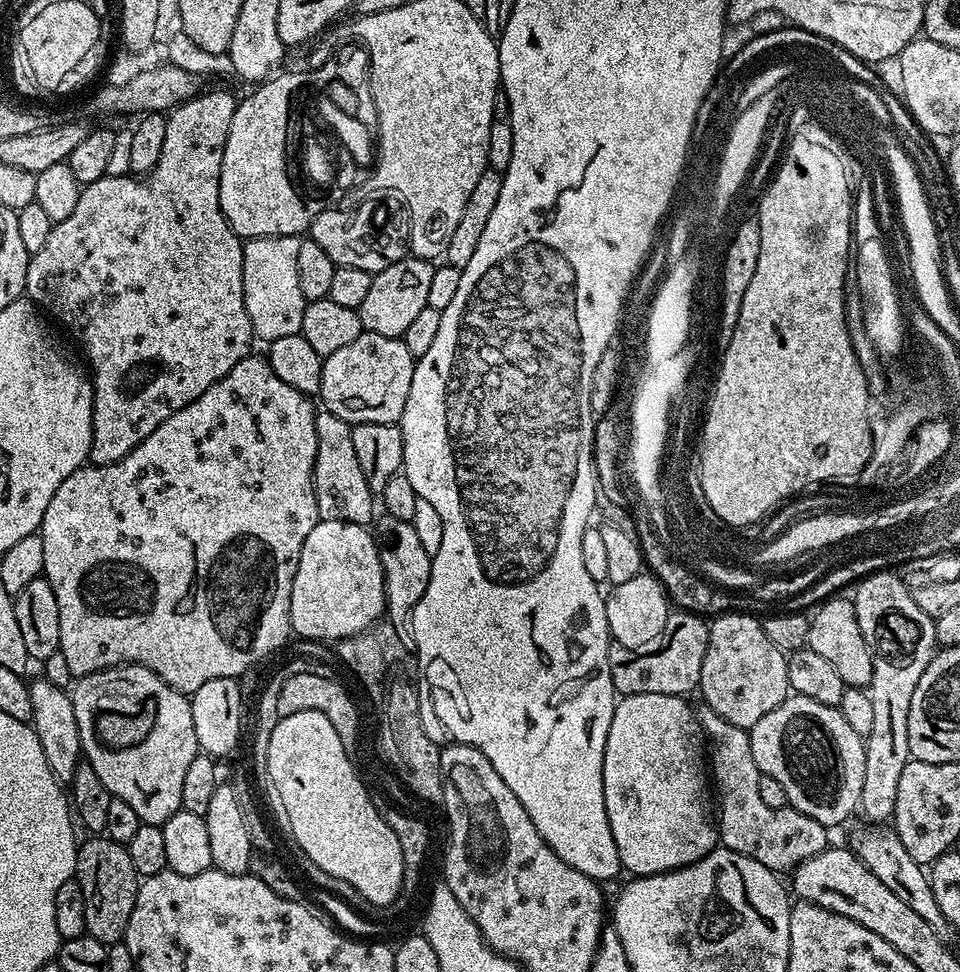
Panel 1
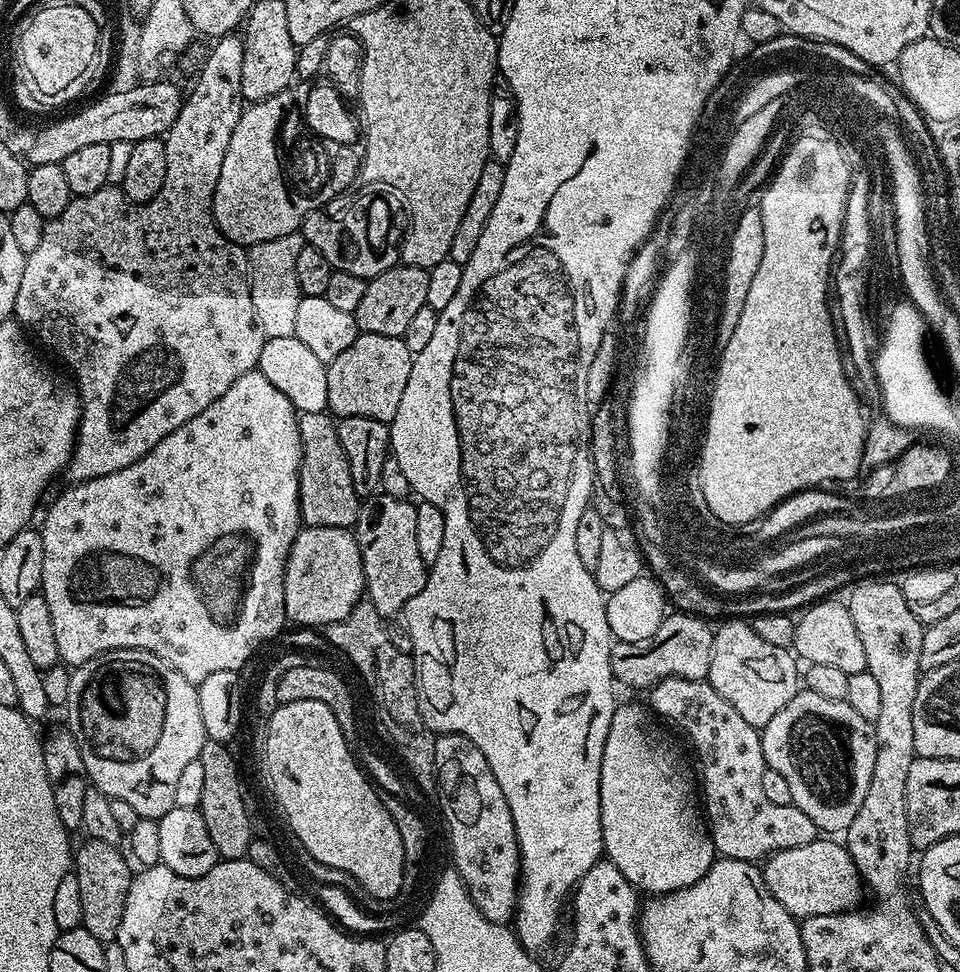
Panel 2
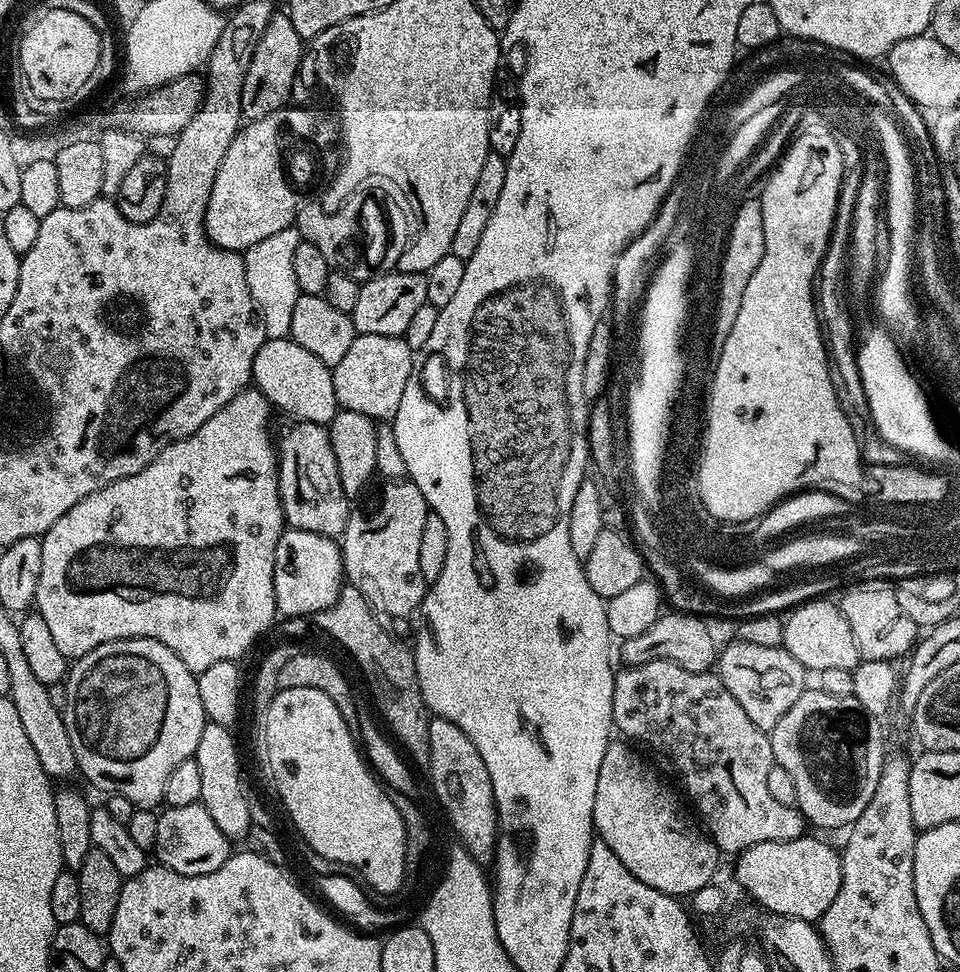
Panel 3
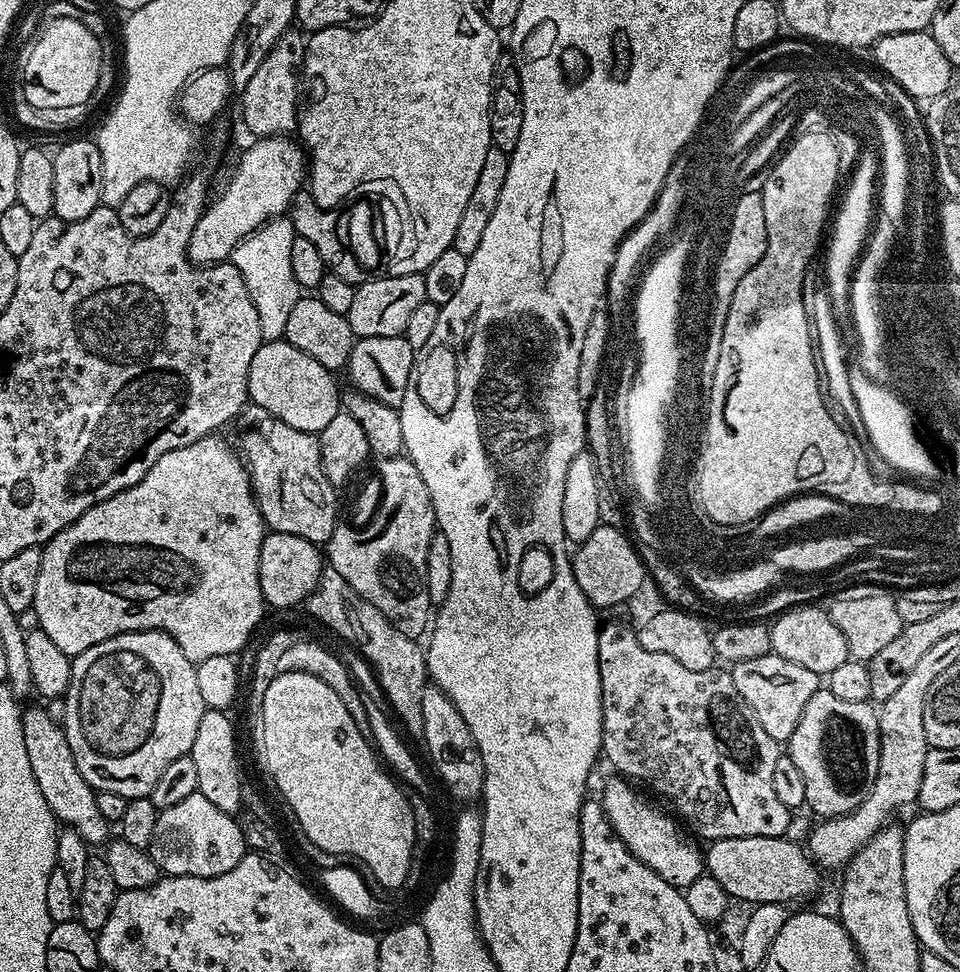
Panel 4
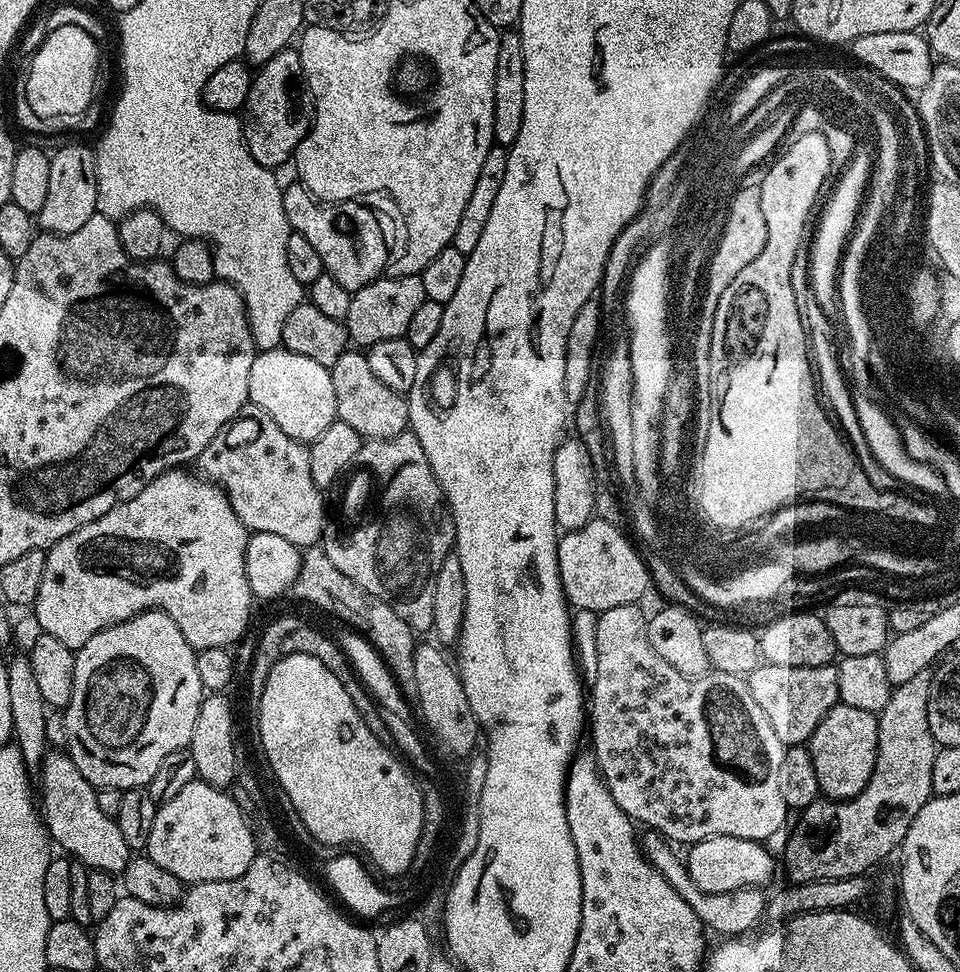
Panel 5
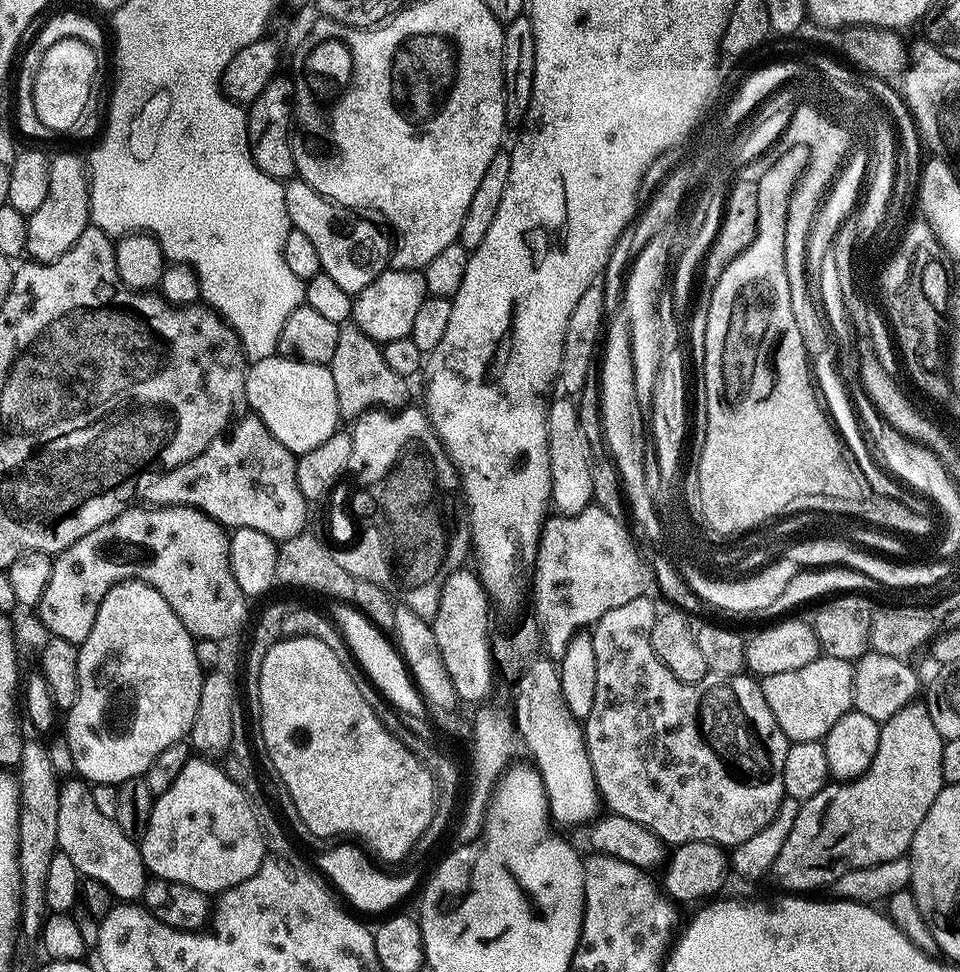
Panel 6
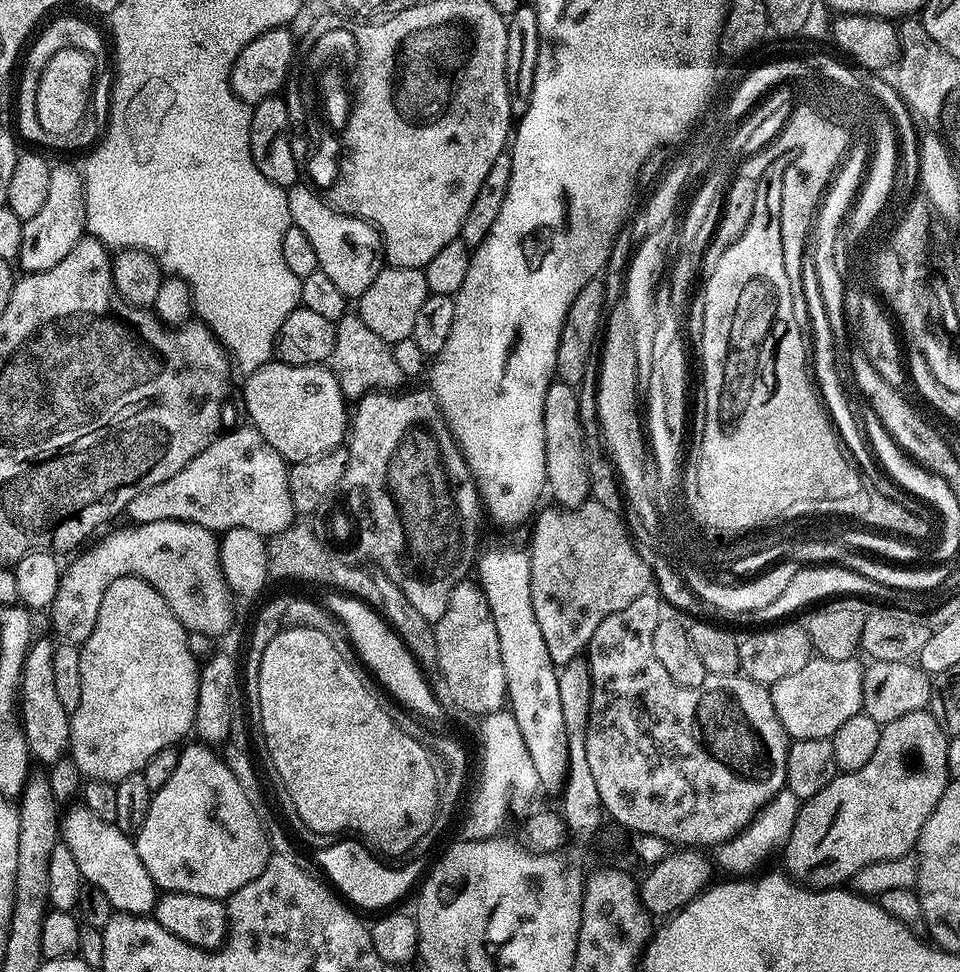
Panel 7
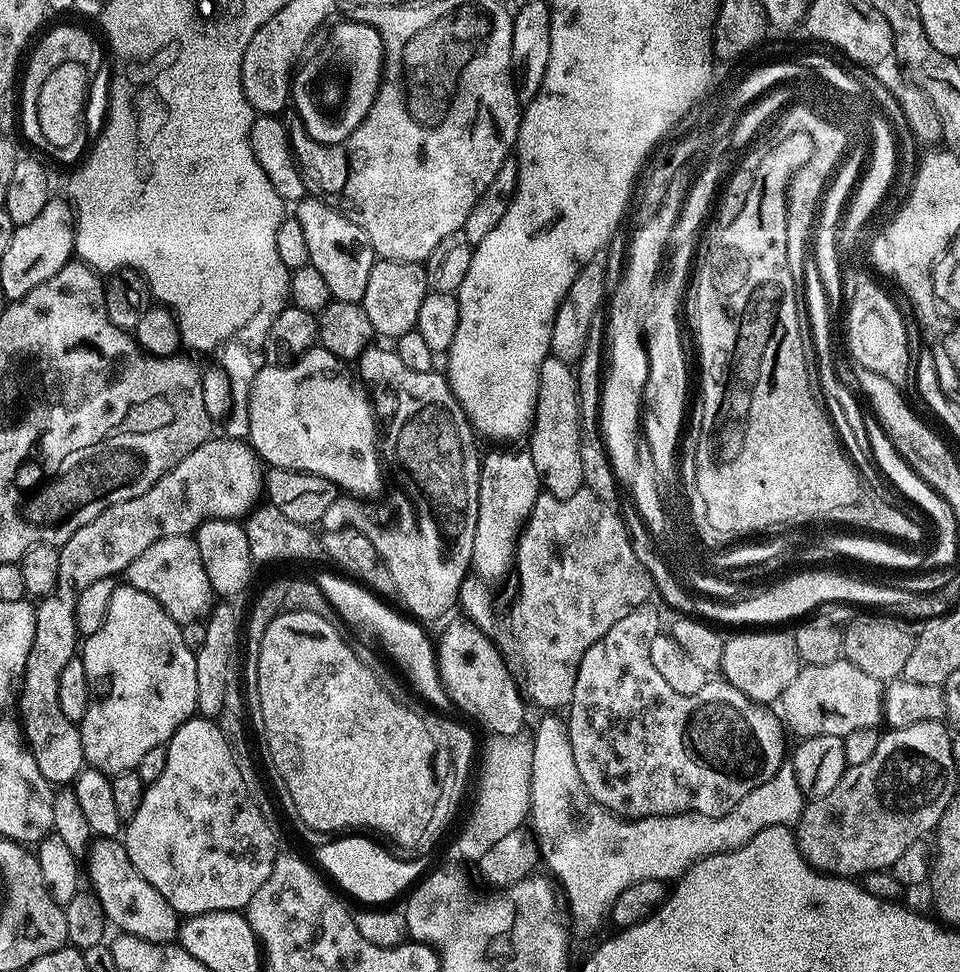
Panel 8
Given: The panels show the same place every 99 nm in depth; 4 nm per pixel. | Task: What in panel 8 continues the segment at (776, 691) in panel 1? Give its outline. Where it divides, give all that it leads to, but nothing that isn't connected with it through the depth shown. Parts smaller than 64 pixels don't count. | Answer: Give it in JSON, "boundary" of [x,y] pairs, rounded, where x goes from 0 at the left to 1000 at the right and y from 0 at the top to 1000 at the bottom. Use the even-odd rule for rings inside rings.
{"boundary":[[[881,678],[870,679],[867,683],[844,683],[834,686],[832,693],[819,706],[810,721],[810,733],[822,754],[830,753],[830,758],[855,757],[869,755],[880,757],[890,751],[913,749],[919,741],[919,704],[906,698],[906,693],[898,693],[894,685]]]}

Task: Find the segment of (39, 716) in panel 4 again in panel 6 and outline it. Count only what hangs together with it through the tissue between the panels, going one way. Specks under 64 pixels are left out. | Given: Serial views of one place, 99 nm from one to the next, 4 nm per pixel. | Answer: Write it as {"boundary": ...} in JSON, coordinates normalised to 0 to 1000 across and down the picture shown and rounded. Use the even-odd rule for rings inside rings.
{"boundary":[[[71,800],[63,808],[58,871],[77,887],[84,902],[106,907],[122,927],[138,928],[149,923],[152,894],[143,865],[131,862],[120,844],[104,836],[96,812],[86,801]]]}

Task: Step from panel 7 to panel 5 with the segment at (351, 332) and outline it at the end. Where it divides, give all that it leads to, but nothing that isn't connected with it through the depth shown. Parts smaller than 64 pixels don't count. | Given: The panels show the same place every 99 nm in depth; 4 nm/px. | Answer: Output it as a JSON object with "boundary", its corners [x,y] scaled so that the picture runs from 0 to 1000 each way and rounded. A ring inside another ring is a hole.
{"boundary":[[[358,361],[356,368],[348,372],[344,382],[348,393],[351,432],[373,442],[373,447],[380,454],[400,454],[426,443],[424,410],[418,404],[406,401],[406,397],[402,397],[402,393],[398,393],[390,385],[390,381],[385,381],[385,372],[378,361]]]}

